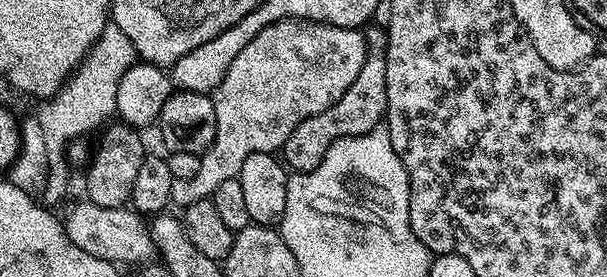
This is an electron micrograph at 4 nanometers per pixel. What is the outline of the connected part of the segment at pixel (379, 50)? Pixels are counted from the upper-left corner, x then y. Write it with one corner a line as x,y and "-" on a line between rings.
370,24
365,27
366,59
364,68
360,68
360,76
344,92
340,100
336,100
324,112
316,112
316,116
308,116
308,120
300,120
296,128
292,128
288,140
284,140
280,158
293,173
307,174
324,160
324,152
336,140
348,136
360,136
372,128
376,128
386,113
386,32
380,25

